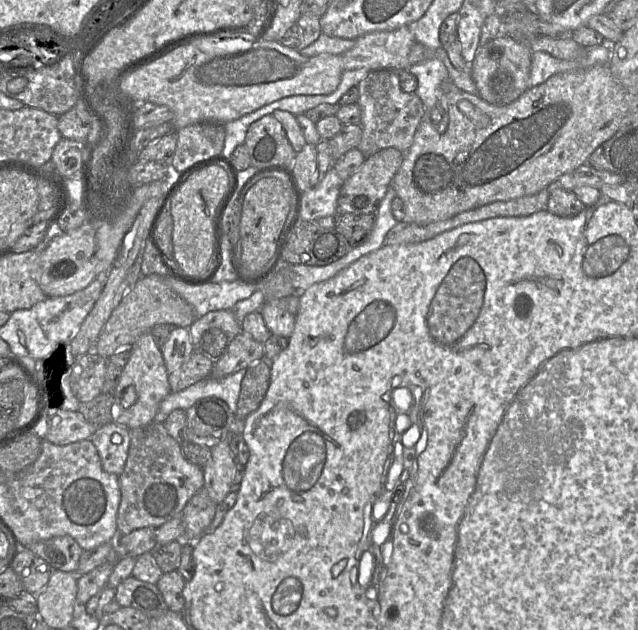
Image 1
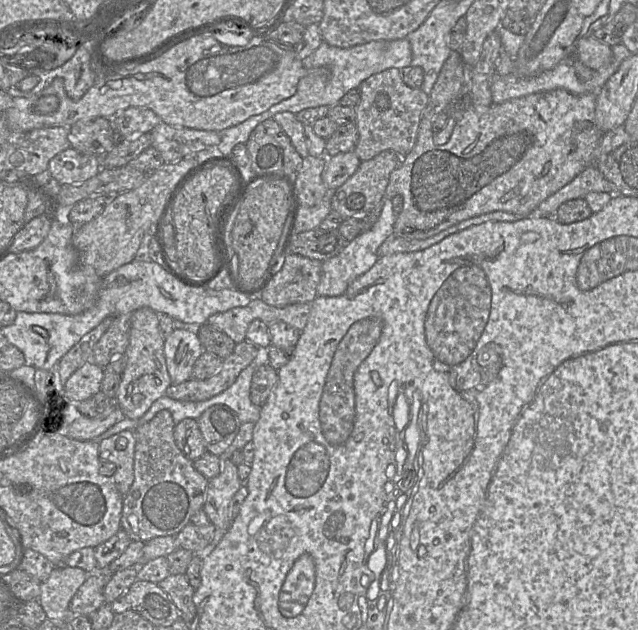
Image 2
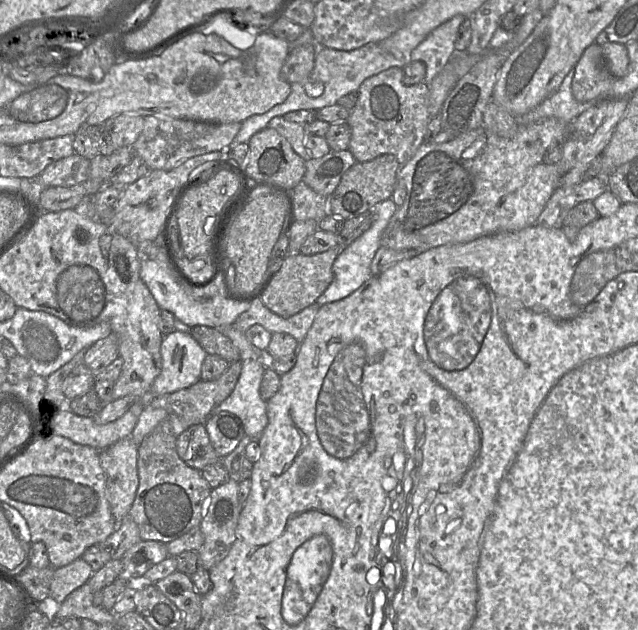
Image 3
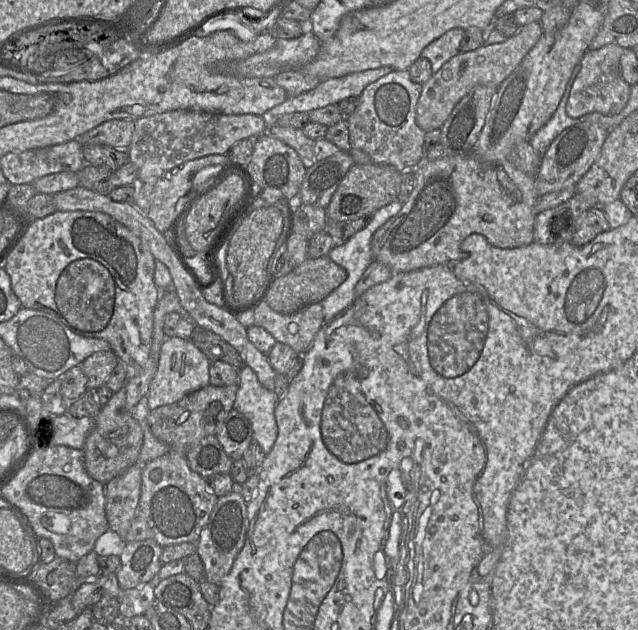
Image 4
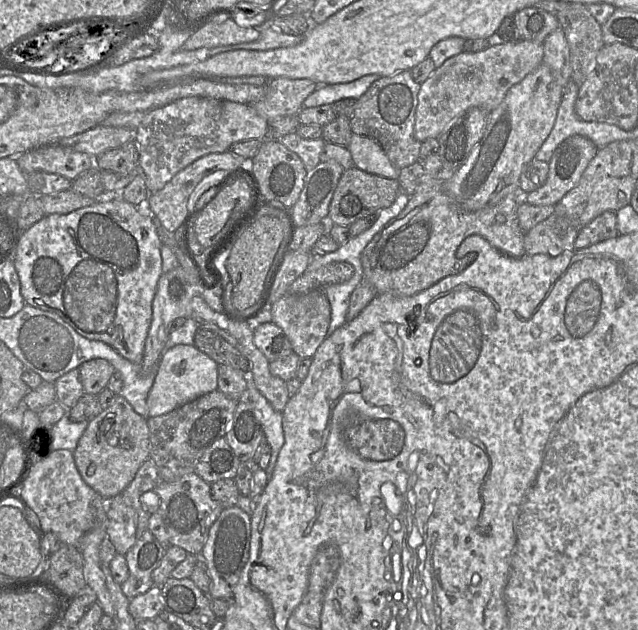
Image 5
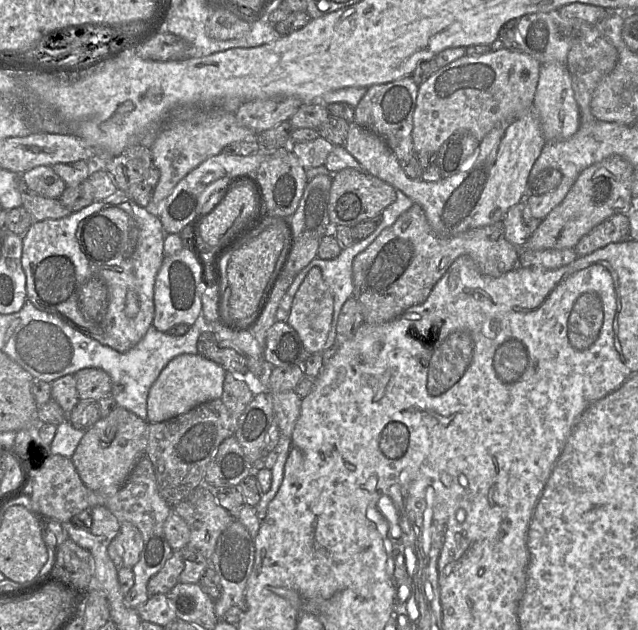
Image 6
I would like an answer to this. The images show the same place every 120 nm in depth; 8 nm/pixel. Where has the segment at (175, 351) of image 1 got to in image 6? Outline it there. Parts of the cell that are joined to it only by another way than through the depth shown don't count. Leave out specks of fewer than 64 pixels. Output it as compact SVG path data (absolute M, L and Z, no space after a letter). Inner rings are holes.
M199 354L173 358L151 386L147 398L147 421L159 423L184 414L198 405L221 399L226 370Z

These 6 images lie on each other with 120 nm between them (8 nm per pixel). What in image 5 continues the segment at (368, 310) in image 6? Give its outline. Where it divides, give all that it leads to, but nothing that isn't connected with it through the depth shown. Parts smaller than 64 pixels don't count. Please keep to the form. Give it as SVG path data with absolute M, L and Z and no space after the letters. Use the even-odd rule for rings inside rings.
M424 173L424 179L404 210L376 233L362 251L364 281L372 285L377 294L413 296L441 279L463 271L476 260L477 254L468 253L458 259L456 251L471 235L483 237L508 257L517 259L525 255L525 233L517 216L520 204L517 196L509 196L478 211L466 211L445 193L444 184L435 175Z

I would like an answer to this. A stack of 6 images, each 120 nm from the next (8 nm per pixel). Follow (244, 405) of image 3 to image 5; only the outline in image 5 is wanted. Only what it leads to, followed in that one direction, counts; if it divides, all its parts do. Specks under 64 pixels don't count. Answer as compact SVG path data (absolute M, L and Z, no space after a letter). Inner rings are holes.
M248 379L246 396L242 399L250 401L261 415L263 435L271 451L271 459L265 470L269 480L274 470L279 451L284 444L282 413L276 411L271 406L250 379Z

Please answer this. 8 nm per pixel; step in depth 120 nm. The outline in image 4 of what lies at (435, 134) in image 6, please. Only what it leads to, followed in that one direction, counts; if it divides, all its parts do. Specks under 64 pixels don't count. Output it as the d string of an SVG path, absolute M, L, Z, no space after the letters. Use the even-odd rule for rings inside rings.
M532 22L521 26L515 35L507 38L502 43L483 45L476 50L463 53L460 52L452 57L422 85L422 91L416 107L416 122L418 126L424 132L441 129L456 104L474 87L485 85L498 88L500 84L519 66L523 58L538 42L542 34L543 29L541 23Z

